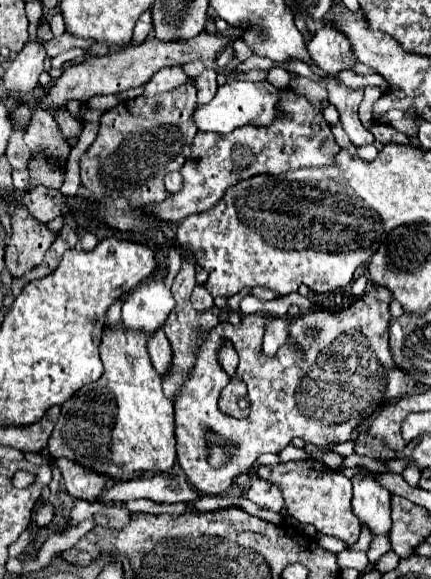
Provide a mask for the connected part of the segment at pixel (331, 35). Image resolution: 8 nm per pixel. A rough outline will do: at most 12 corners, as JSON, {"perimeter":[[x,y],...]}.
{"perimeter":[[321,27],[307,47],[317,67],[337,75],[357,63],[347,37]]}

